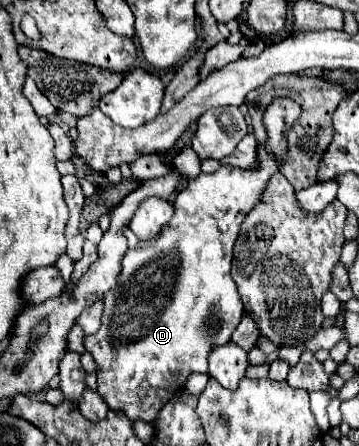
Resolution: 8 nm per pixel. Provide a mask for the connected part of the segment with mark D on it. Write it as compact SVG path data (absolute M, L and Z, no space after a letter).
M291 98L273 100L263 114L267 142L257 146L257 168L241 170L223 166L213 174L201 172L191 178L187 188L177 194L173 202L175 214L161 228L159 236L149 242L141 242L141 246L125 254L119 282L103 300L103 324L93 336L85 336L85 348L93 354L99 368L97 392L109 408L123 410L133 420L153 422L153 418L157 418L157 410L161 410L161 406L165 406L165 402L183 388L191 372L207 372L207 356L211 348L229 342L243 316L243 302L229 274L233 246L245 214L255 206L257 198L261 198L269 178L279 172L279 166L287 156L287 132L297 122L297 116L301 116L301 106L297 102Z

